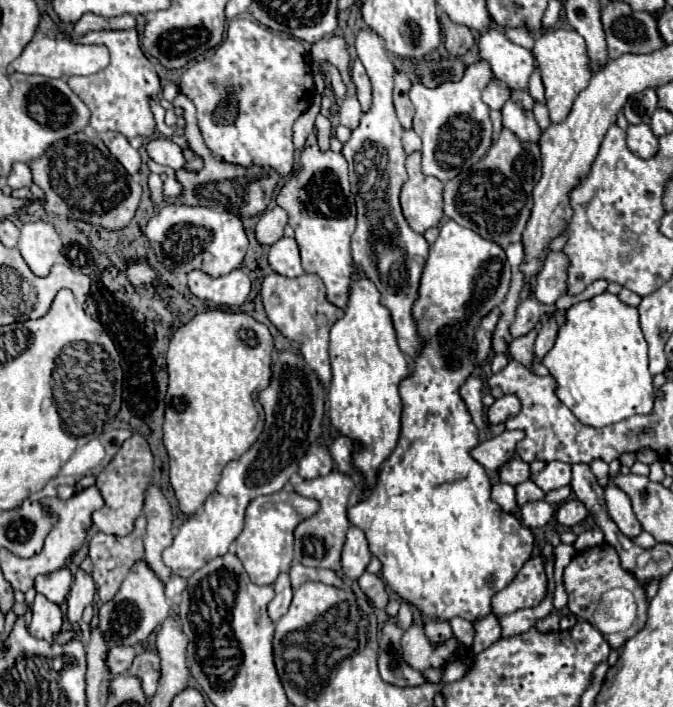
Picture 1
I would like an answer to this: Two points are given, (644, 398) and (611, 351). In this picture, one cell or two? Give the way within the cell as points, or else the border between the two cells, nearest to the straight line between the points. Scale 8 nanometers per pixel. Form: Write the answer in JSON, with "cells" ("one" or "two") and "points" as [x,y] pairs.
{"cells":"one","points":[[645,395],[621,394]]}

